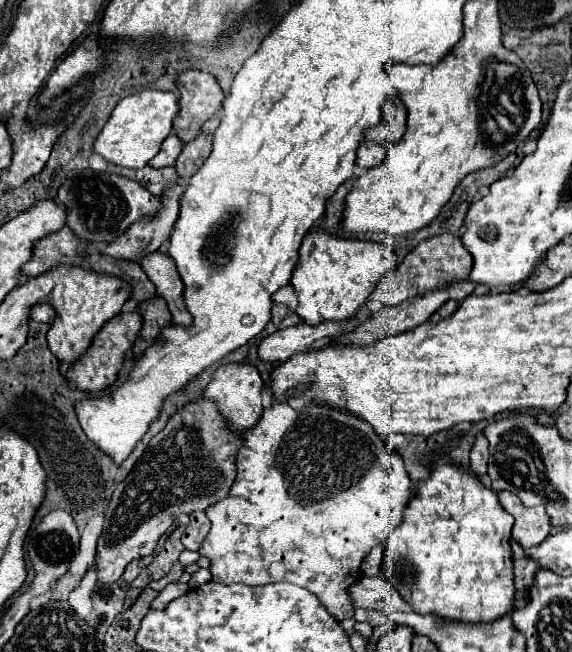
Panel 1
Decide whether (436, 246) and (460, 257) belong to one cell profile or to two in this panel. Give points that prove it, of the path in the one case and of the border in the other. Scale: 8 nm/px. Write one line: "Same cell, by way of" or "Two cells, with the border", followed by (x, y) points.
Same cell, by way of (450, 250)

